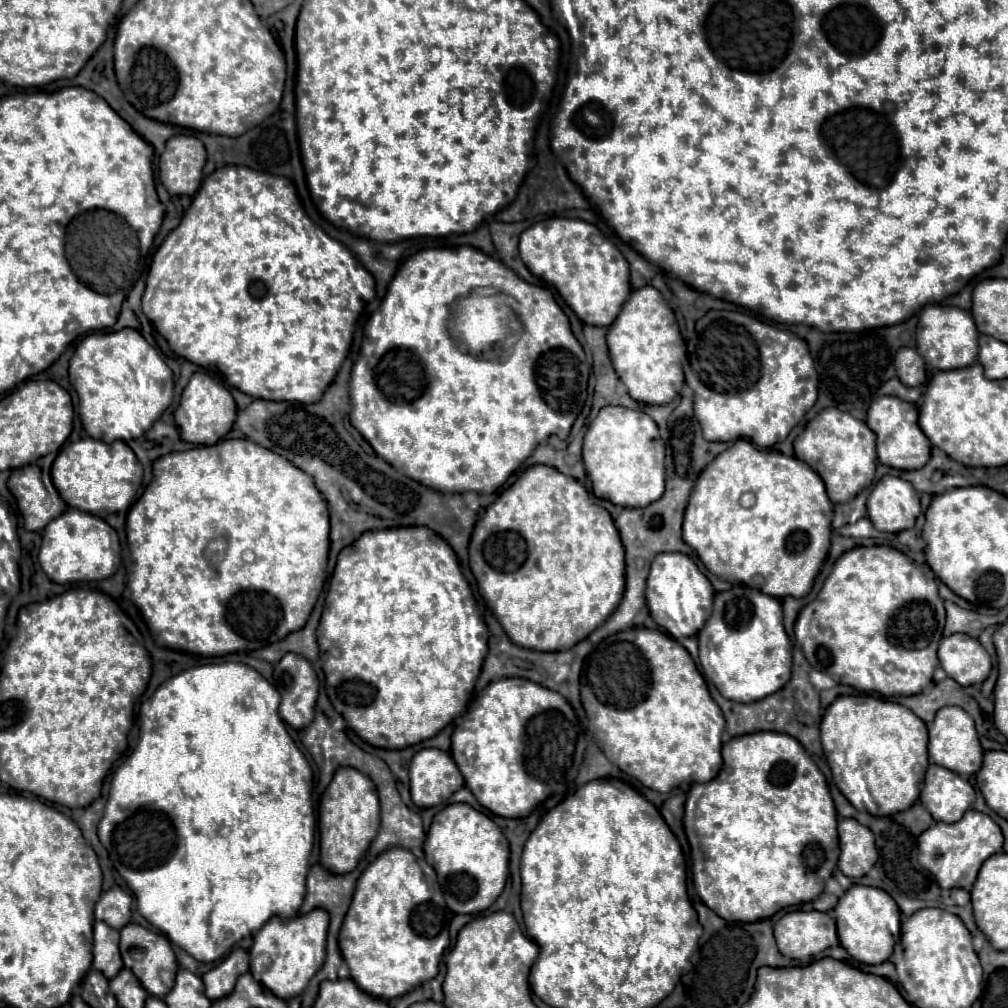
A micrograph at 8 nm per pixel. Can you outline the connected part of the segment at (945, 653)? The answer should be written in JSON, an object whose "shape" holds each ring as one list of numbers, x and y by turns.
{"shape":[[950,635,938,647,938,659,948,677,962,687,982,683,992,669,992,659,978,639,970,635]]}

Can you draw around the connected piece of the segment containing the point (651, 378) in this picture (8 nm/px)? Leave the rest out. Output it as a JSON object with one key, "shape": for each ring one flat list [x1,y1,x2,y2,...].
{"shape":[[654,287,632,291,614,325,608,329,608,349,614,371,626,385,632,399,648,405,666,405,682,389,682,361,686,357,686,345,680,337,674,311]]}

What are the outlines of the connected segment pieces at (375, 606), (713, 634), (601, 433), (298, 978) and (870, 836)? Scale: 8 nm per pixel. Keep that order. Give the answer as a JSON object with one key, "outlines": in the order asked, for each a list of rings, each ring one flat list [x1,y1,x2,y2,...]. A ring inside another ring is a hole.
{"outlines":[[[397,527,382,531,366,531,358,541,344,547,338,555,338,563,330,579,330,593,326,597,326,609,322,611,316,637,320,645,320,657,324,663,326,693,330,697,330,703,346,719,348,727,356,731,358,737,382,749,404,749,406,745,430,739,451,723,454,717,459,716,470,701,475,681,480,675,482,661,488,653,488,627,478,615,476,601,460,571,456,555,452,547,440,535,432,533,428,527]],[[734,585,730,591,716,593,714,607,716,609,712,611,708,623,698,633,700,665,702,665,704,677,712,681,726,699,732,699,738,703,752,703,782,689,784,683,790,679,792,643,784,629,780,601,758,589,750,589,746,585]],[[602,407,586,431,582,459,594,495,614,505,646,507,664,493,664,441,658,425,644,411]],[[314,909,308,915,298,915,288,921,282,921,280,917,270,919,254,935,254,945,250,949,252,977,266,985,266,989,270,989,280,999,300,995,326,959,326,933,328,913,324,909]],[[838,819,840,859,838,867,848,877,864,877,878,859,874,833,856,819]]]}

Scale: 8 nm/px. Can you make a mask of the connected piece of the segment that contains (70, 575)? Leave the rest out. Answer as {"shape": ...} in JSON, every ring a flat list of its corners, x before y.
{"shape":[[68,509,46,525,38,559,44,573,54,583,100,581,115,573,120,561,120,550,118,534,106,521,78,509]]}

